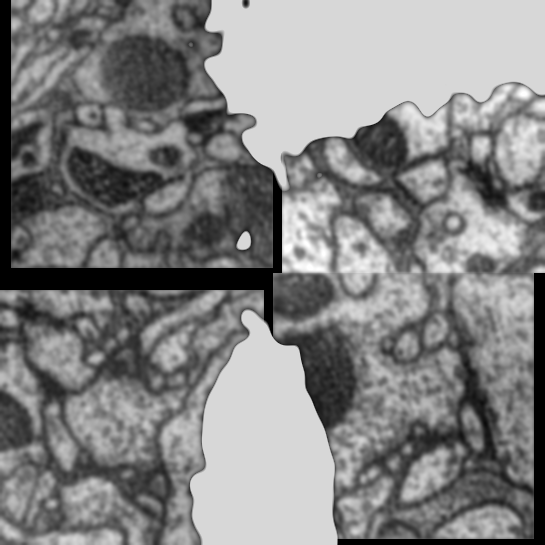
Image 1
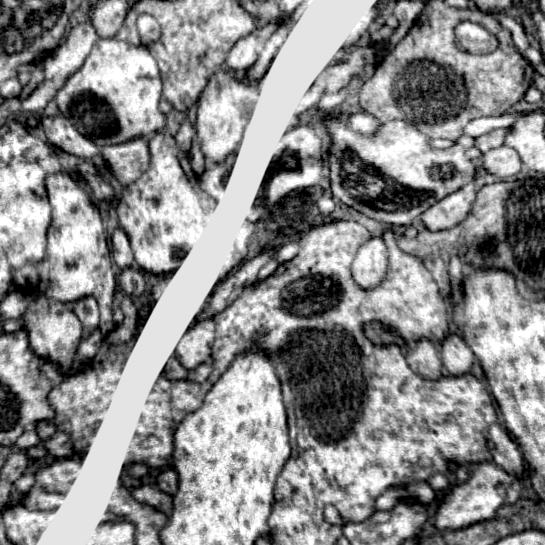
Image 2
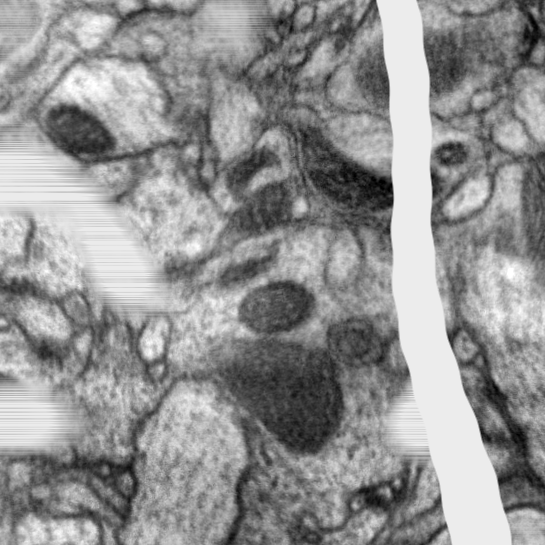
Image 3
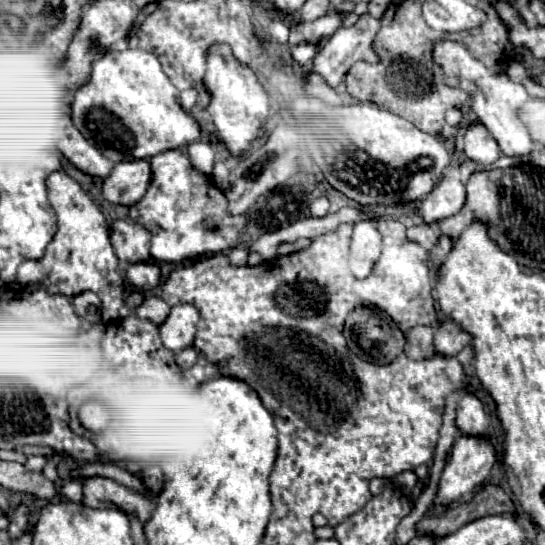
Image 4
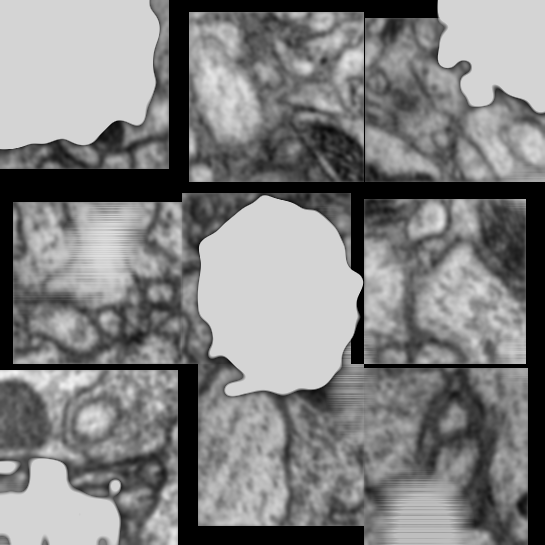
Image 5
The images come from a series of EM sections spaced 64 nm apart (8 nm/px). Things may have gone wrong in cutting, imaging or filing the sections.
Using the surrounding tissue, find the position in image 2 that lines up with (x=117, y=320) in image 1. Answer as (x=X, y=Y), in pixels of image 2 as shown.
(x=117, y=304)

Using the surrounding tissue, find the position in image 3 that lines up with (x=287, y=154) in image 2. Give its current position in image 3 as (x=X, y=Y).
(x=268, y=149)

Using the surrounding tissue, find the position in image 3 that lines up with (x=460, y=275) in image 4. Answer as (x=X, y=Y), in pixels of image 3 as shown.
(x=478, y=279)

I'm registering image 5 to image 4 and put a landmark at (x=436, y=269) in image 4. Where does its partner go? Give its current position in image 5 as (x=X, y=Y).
(x=417, y=291)

